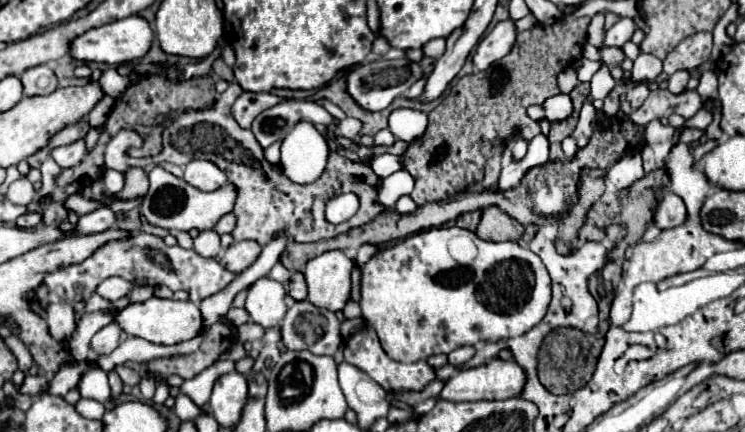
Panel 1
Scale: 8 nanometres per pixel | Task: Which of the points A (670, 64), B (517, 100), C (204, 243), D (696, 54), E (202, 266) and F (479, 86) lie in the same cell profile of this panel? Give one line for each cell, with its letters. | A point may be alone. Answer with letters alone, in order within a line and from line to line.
A D
B F
C
E

